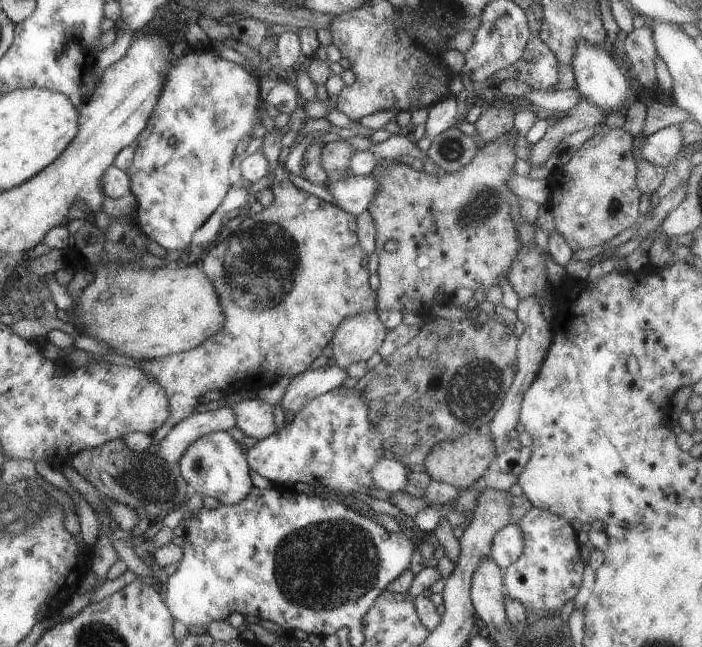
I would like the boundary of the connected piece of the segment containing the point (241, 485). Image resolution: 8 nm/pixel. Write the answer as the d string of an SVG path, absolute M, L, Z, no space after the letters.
M225 431L205 433L197 437L179 457L179 472L186 482L189 493L197 493L202 497L211 496L221 505L234 505L243 500L253 484L249 477L244 449L241 444L231 438Z

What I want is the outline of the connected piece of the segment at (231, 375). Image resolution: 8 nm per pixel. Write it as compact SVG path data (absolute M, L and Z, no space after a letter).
M279 163L269 187L274 196L271 204L245 218L231 234L215 244L201 262L201 272L211 282L221 306L221 330L195 348L138 362L139 369L165 391L169 405L167 420L151 433L154 444L174 424L194 412L194 406L205 392L219 390L230 394L240 389L255 390L274 383L279 377L294 377L321 355L322 348L331 341L337 324L345 316L377 310L376 292L367 282L368 256L359 248L356 218L296 188Z

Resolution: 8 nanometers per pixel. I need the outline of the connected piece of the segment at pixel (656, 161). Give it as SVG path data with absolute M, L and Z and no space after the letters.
M671 124L667 128L661 128L644 140L640 150L641 158L645 162L659 167L667 166L673 158L676 158L683 146L679 124Z

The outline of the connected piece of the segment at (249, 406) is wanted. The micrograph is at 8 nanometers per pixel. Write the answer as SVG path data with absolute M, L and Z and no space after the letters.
M257 398L243 399L233 403L230 409L235 415L235 425L244 436L251 436L258 441L274 431L272 405Z

